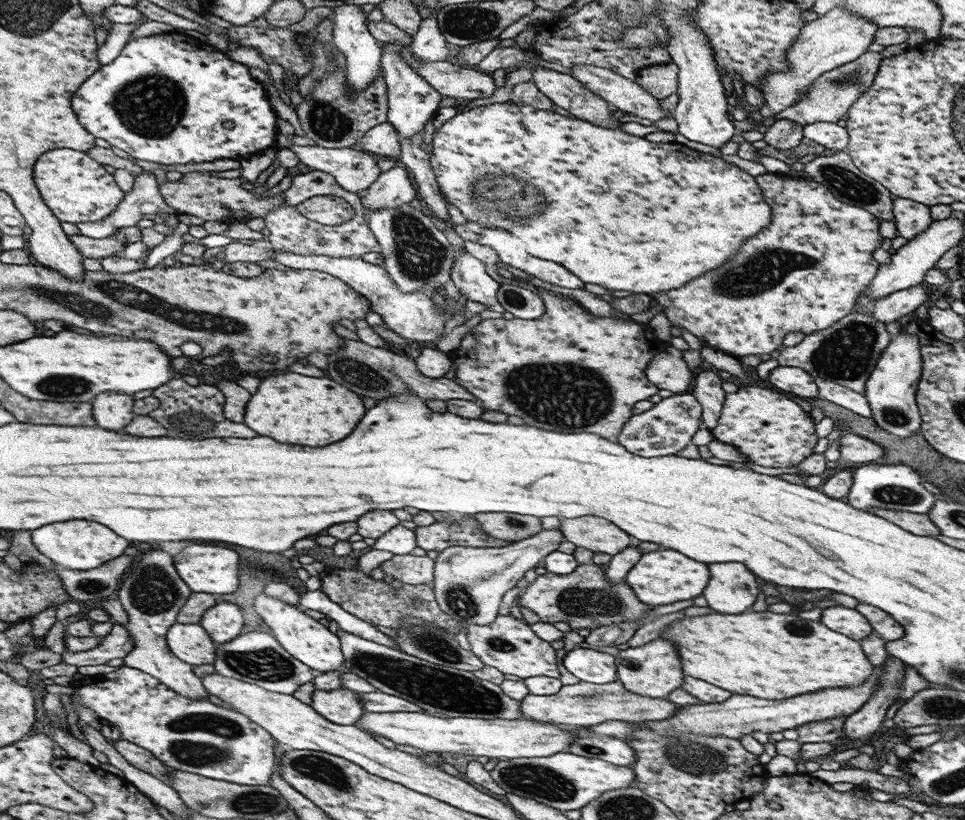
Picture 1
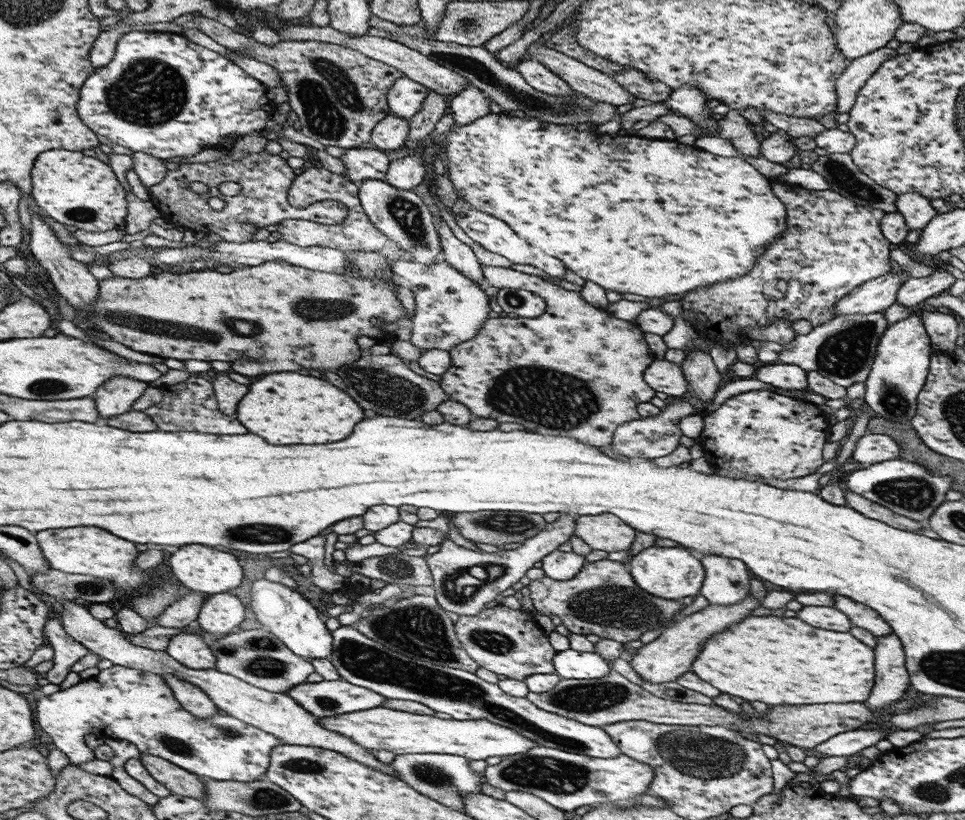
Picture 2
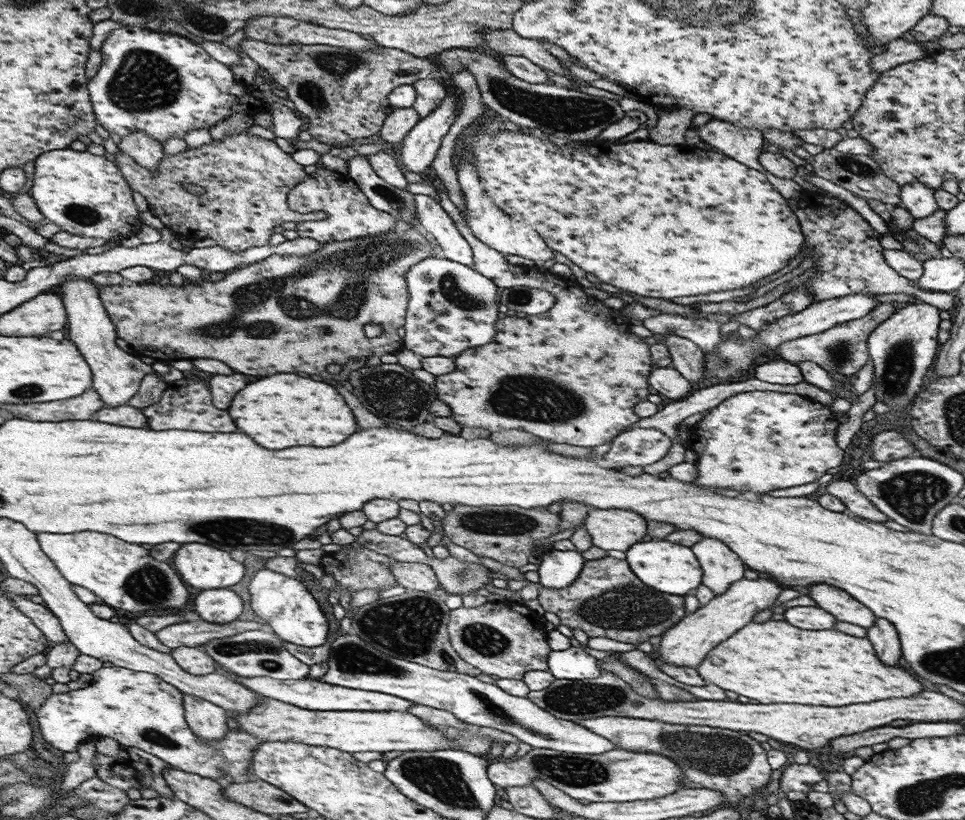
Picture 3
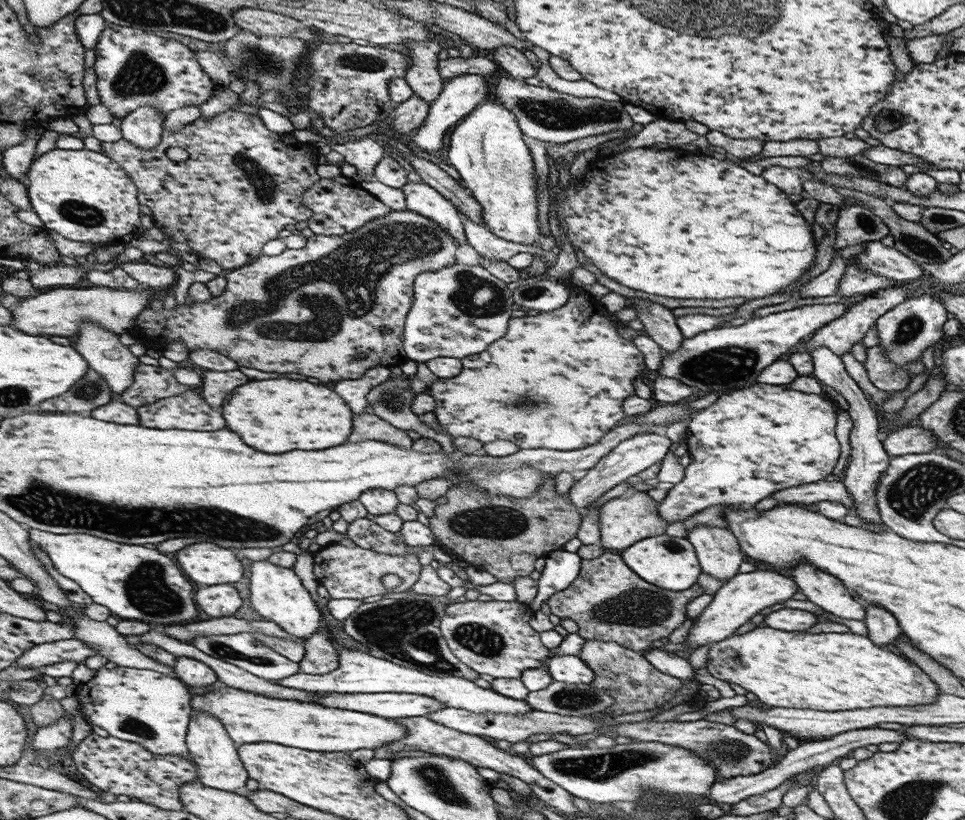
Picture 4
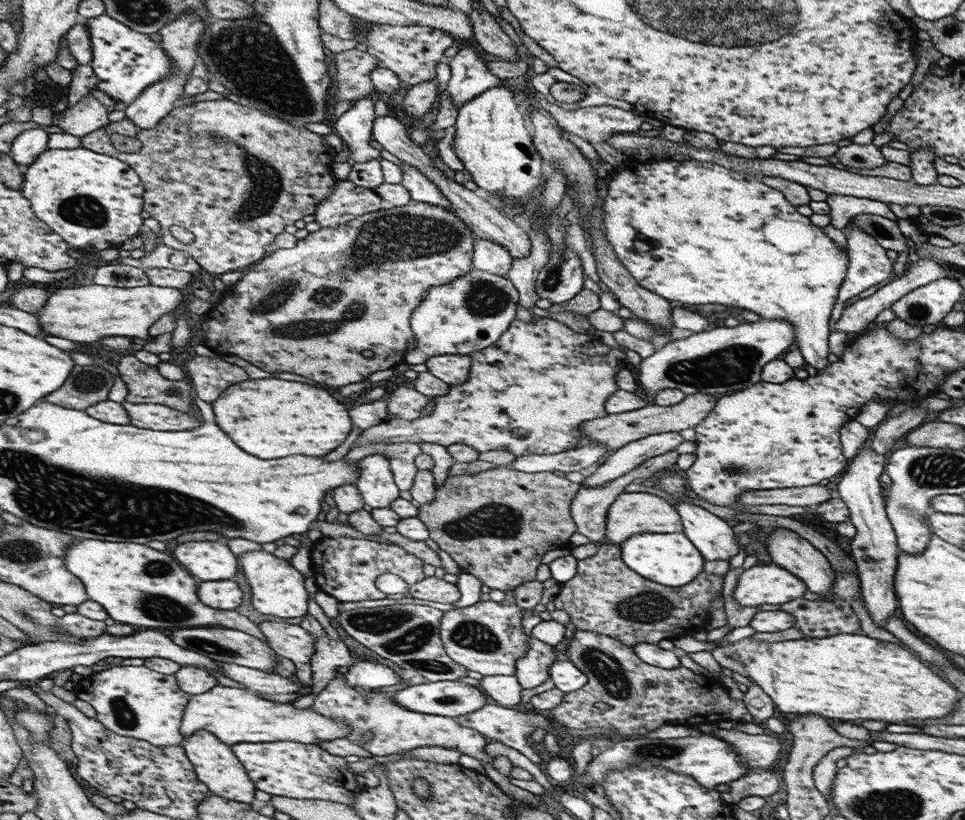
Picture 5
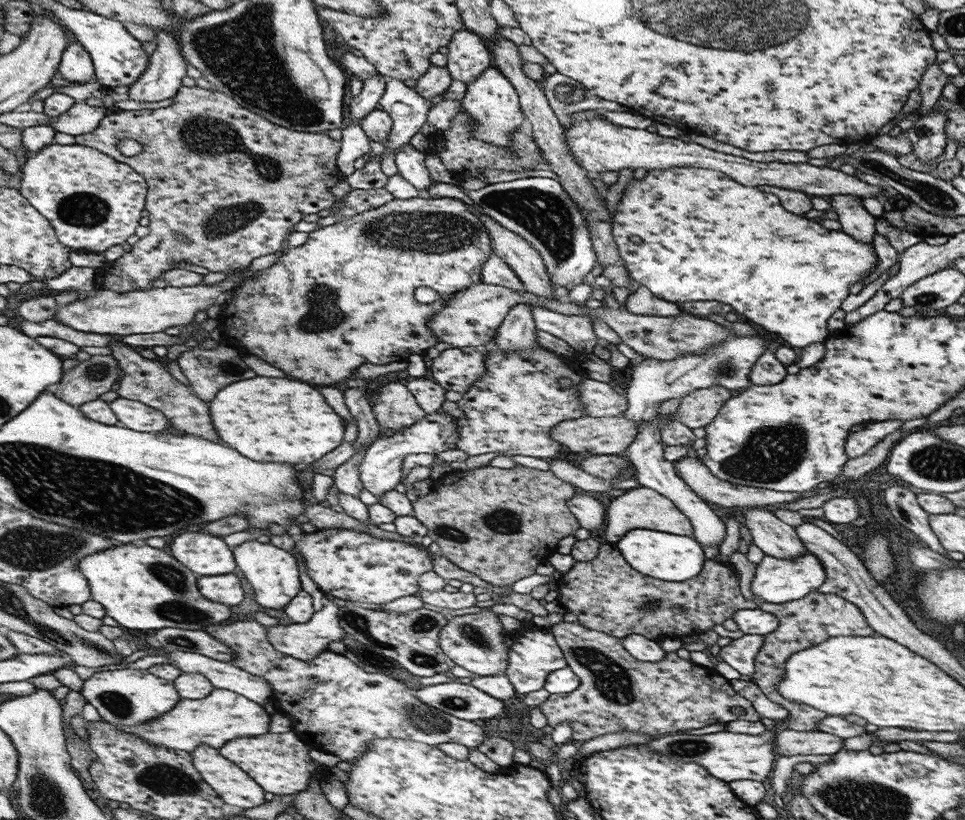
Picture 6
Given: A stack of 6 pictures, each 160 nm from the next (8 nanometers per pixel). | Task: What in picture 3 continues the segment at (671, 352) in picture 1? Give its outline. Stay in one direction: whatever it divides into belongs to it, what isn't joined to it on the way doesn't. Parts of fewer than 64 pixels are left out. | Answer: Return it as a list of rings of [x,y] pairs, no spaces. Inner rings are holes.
[[[672,366],[656,368],[651,371],[648,380],[658,395],[662,394],[671,401],[685,399],[692,390],[692,383],[688,382],[682,374],[679,374]]]

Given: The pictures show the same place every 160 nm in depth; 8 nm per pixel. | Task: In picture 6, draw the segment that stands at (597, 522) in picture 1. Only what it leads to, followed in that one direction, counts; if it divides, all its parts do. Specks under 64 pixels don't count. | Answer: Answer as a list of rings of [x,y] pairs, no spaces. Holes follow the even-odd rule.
[[[639,487],[627,490],[619,497],[609,499],[606,506],[608,522],[604,530],[604,542],[615,545],[635,528],[656,529],[660,532],[677,533],[680,536],[694,538],[695,530],[691,520],[663,493],[656,492],[650,488]]]

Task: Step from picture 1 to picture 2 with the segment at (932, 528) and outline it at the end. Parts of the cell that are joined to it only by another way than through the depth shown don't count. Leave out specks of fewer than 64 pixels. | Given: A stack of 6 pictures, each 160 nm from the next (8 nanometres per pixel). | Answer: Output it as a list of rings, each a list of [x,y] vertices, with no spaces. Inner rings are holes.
[[[845,492],[845,499],[848,506],[854,508],[856,512],[860,512],[860,514],[864,514],[864,516],[868,516],[868,518],[880,520],[880,522],[888,524],[888,526],[910,532],[916,532],[916,530],[919,532],[921,528],[924,528],[921,522],[916,522],[911,518],[896,514],[888,510],[885,506],[880,506],[880,504],[876,504],[872,502],[872,500],[868,500],[865,496],[860,496],[855,492]]]

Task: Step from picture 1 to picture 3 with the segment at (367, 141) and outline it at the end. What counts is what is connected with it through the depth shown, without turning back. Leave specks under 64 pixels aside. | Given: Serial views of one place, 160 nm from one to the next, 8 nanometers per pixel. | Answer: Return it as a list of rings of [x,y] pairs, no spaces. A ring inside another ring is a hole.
[[[413,106],[394,109],[379,131],[381,141],[399,146],[420,119],[419,112]]]

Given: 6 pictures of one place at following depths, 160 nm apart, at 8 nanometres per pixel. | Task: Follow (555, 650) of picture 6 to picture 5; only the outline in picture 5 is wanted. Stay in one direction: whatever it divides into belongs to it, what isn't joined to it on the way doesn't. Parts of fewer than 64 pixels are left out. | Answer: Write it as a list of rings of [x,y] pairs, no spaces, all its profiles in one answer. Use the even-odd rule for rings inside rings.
[[[532,636],[527,643],[527,655],[515,664],[515,675],[523,689],[544,684],[548,680],[551,667],[560,659],[555,646]]]

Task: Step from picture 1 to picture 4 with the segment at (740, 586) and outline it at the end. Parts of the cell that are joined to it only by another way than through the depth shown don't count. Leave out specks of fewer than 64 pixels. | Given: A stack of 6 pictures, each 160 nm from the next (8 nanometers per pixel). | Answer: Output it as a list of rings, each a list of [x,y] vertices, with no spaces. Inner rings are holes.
[[[699,524],[687,534],[687,539],[695,547],[703,573],[710,573],[721,581],[738,574],[745,554],[742,554],[732,532],[726,528]]]

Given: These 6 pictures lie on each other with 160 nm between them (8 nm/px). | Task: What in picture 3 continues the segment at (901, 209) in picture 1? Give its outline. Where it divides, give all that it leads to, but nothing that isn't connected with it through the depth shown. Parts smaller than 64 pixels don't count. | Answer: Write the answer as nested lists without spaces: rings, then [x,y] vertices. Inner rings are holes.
[[[920,181],[901,186],[901,201],[915,220],[926,218],[939,208],[934,200],[934,190]]]

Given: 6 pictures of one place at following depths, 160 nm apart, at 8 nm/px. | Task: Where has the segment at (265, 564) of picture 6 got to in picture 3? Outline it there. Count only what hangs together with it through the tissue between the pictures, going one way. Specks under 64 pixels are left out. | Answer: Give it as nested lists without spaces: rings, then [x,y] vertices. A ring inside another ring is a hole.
[[[272,569],[258,570],[250,584],[251,607],[258,617],[267,622],[270,630],[284,641],[308,648],[316,648],[326,643],[328,620],[320,610],[318,602],[310,596],[306,586],[298,578],[288,578],[284,573]]]

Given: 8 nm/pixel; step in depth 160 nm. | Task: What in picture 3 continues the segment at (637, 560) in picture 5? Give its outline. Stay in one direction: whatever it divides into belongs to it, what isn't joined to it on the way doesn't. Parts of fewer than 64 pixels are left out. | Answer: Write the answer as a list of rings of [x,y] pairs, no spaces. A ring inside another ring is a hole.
[[[666,540],[640,541],[640,544],[634,544],[625,554],[627,563],[634,570],[635,575],[644,584],[648,584],[648,586],[655,588],[661,593],[684,596],[693,593],[703,582],[703,570],[698,566],[699,560],[696,560],[696,556],[692,554],[692,550],[688,546],[678,546],[678,544],[672,544],[672,542],[666,542]]]

